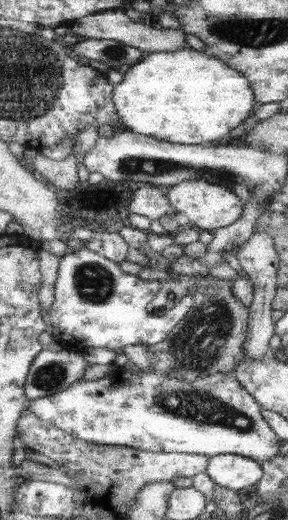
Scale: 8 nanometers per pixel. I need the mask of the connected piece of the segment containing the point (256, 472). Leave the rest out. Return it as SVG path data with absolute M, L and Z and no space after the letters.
M232 454L210 457L205 472L219 486L234 491L257 484L265 473L262 463L248 456Z

